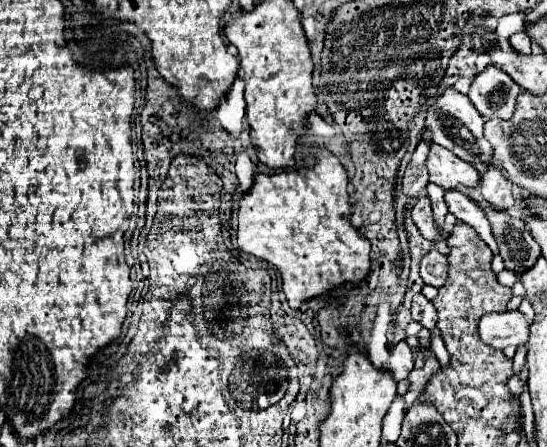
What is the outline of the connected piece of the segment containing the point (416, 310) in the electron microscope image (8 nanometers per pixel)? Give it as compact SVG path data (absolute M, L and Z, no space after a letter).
M417 293L411 301L411 315L413 321L419 321L425 329L435 329L435 307L431 305L429 299L425 299L423 293Z

